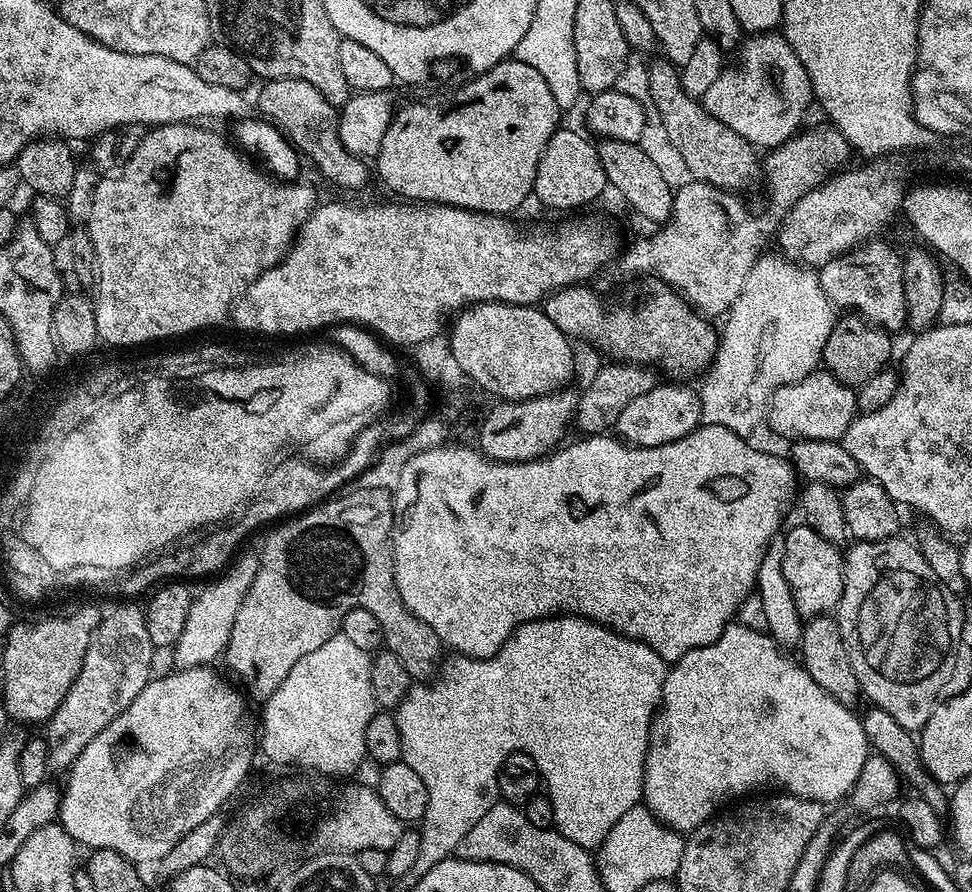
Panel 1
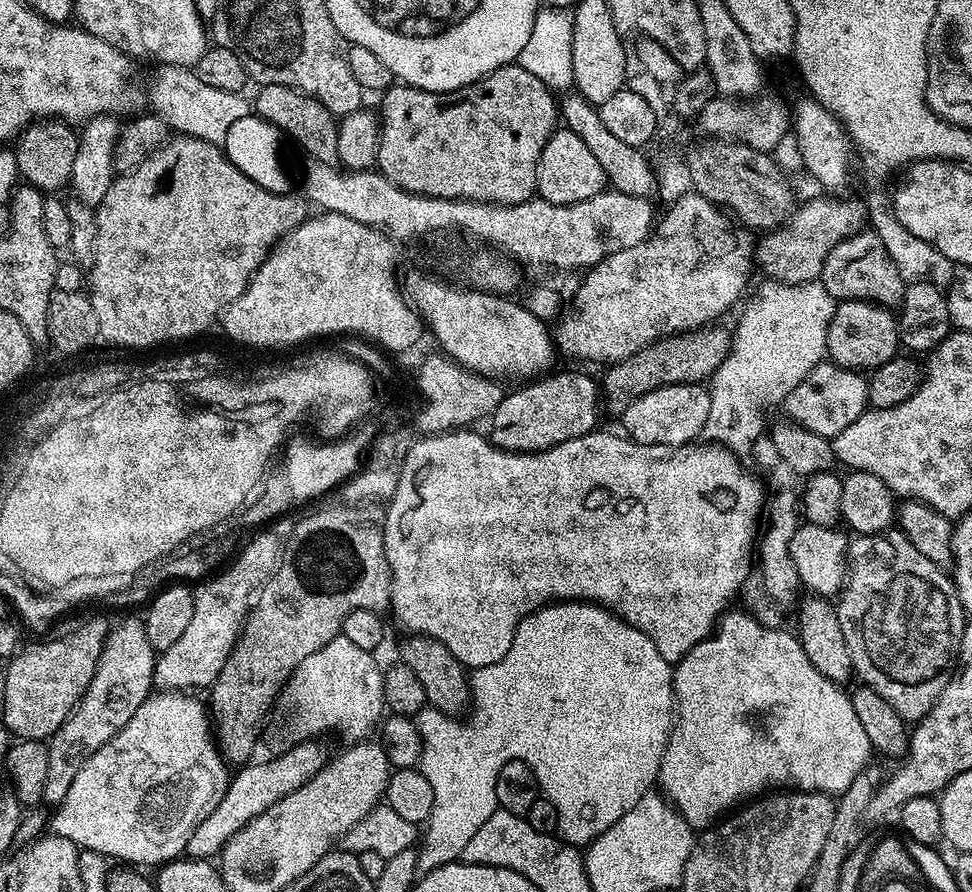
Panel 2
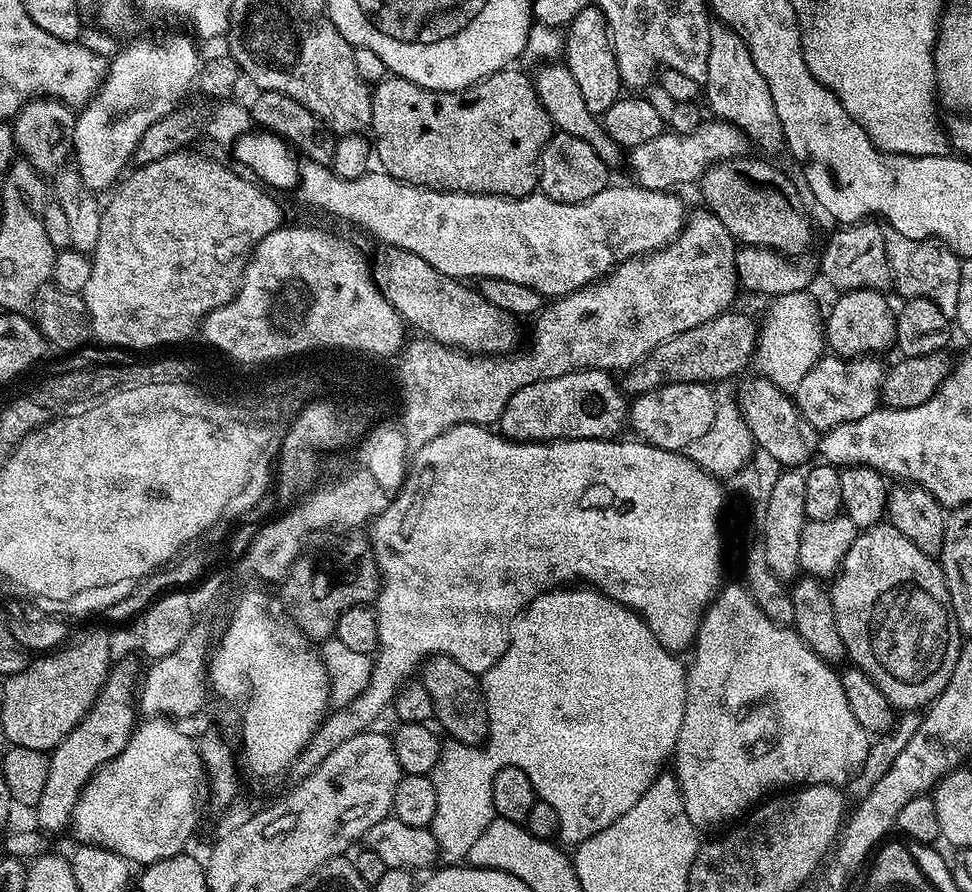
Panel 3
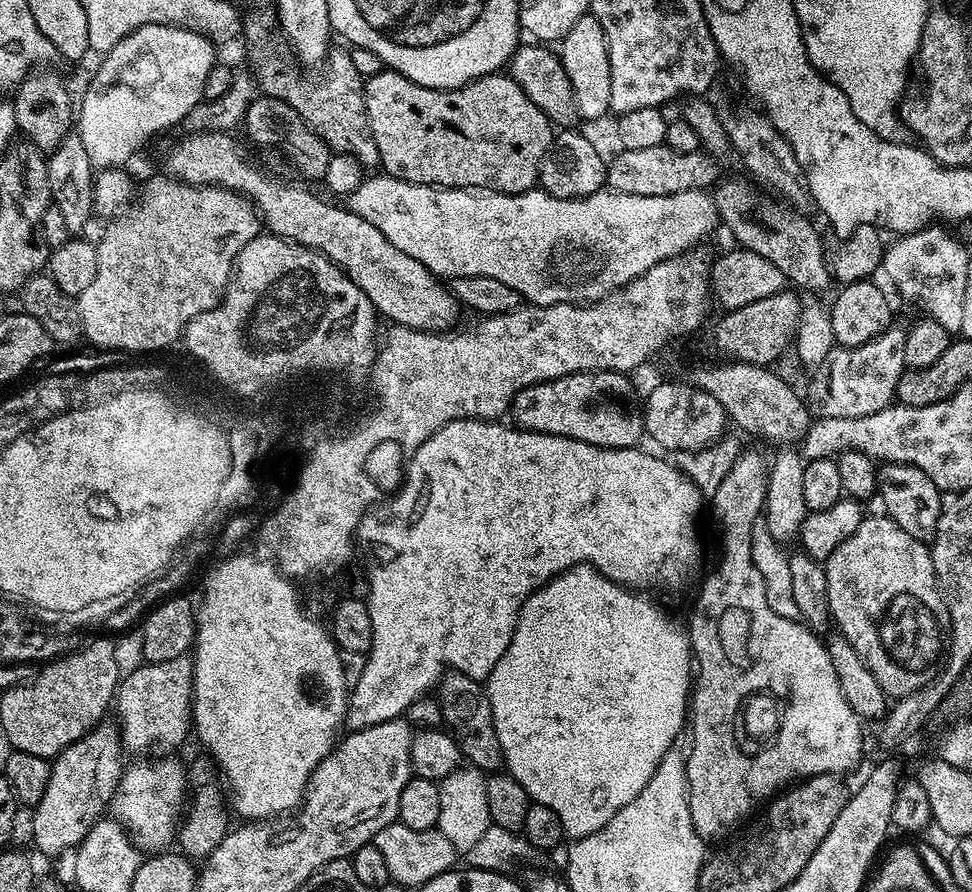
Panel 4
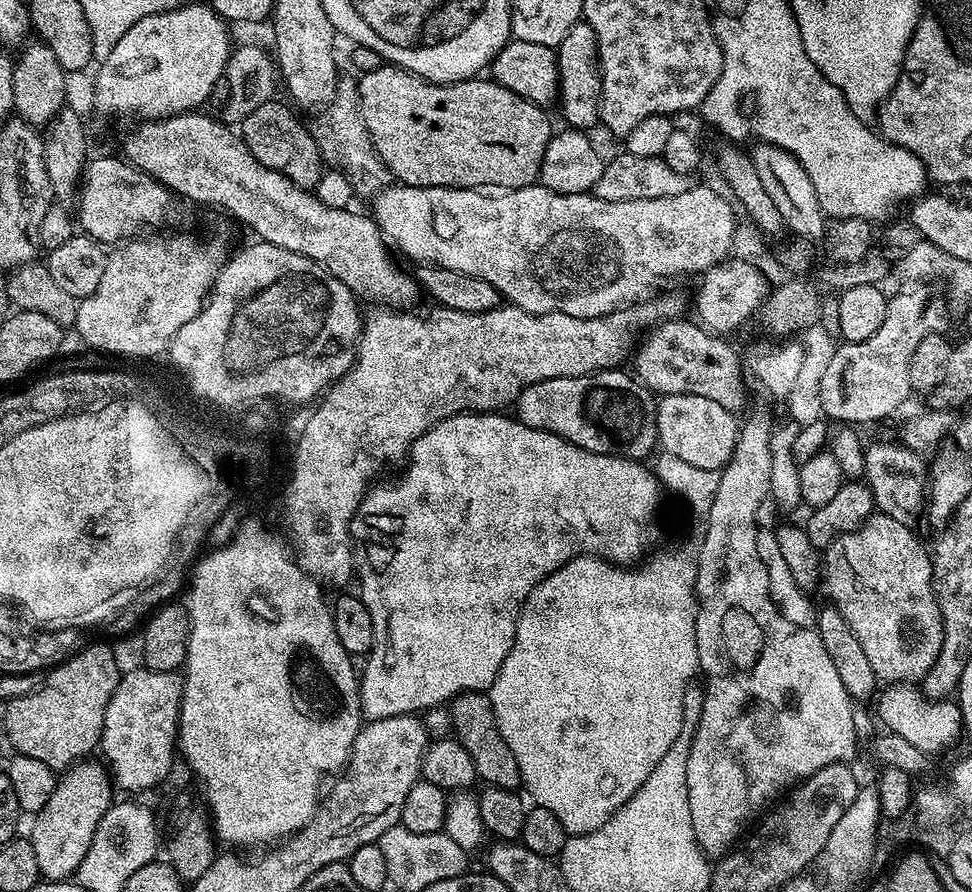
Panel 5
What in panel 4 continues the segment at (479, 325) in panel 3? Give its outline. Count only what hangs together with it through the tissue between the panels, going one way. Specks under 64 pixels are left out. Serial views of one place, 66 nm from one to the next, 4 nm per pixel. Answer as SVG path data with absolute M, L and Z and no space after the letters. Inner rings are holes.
M188 132L173 146L165 158L164 164L167 175L175 176L186 184L199 184L214 188L229 188L232 192L238 192L251 200L262 221L263 227L273 236L280 236L291 244L301 244L322 253L328 260L335 264L347 274L349 278L370 298L377 313L384 316L393 325L402 328L417 328L423 332L446 332L457 327L456 319L462 313L462 305L456 301L451 287L441 277L432 273L429 268L422 266L418 258L410 258L410 254L402 254L382 230L370 226L366 218L358 218L351 208L336 204L327 204L320 196L315 196L308 188L299 188L288 180L279 180L260 168L255 168L250 161L244 160L244 152L236 145L236 140L228 132Z

